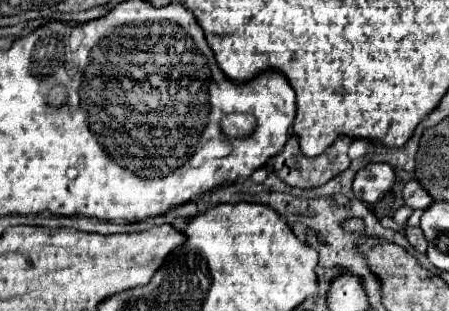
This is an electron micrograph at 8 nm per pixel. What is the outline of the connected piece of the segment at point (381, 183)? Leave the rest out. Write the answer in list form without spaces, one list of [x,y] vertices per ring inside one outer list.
[[[369,163],[357,171],[353,181],[353,193],[357,199],[373,205],[377,203],[395,183],[393,167],[387,163]]]

